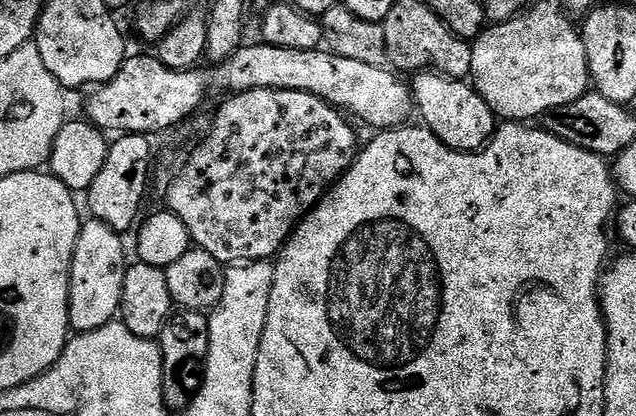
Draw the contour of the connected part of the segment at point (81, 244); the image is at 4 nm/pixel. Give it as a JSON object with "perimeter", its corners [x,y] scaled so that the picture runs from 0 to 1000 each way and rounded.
{"perimeter":[[[146,526],[137,529],[123,558],[110,644],[110,716],[107,719],[107,767],[112,793],[118,803],[151,796],[187,760],[192,738],[192,702],[195,700],[195,661],[201,644],[198,599],[192,591],[192,579],[195,579],[193,563]]]}

